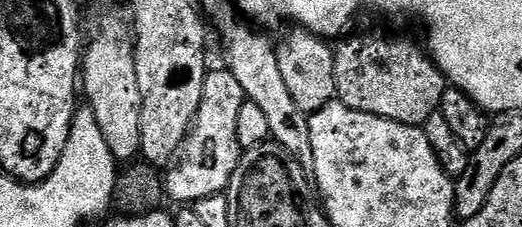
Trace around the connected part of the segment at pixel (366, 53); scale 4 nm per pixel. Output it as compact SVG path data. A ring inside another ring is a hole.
M361 34L358 38L346 37L335 46L336 101L355 112L367 112L387 120L402 122L404 126L424 127L425 121L441 109L443 92L447 88L445 74L424 49L412 46L405 38L384 38L381 34Z

